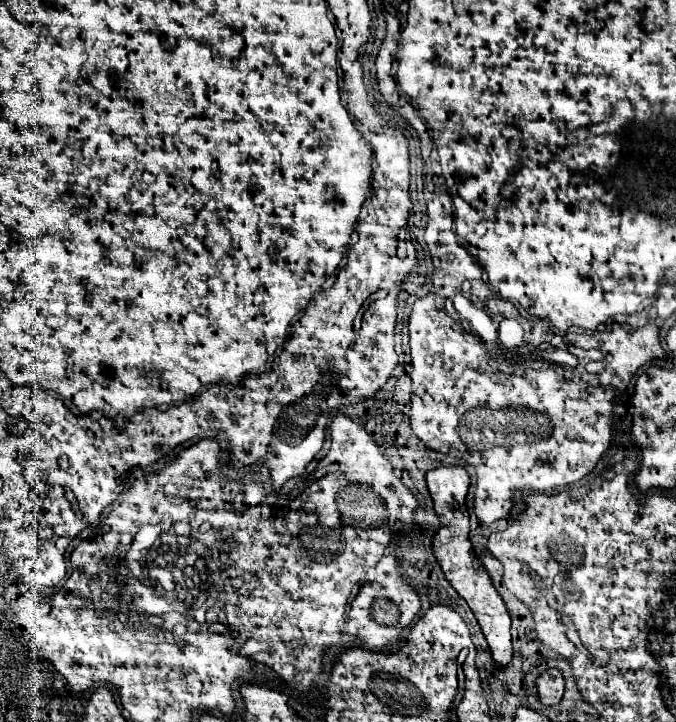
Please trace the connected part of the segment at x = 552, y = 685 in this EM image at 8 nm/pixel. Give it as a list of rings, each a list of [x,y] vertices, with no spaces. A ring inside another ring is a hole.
[[[547,669],[537,677],[537,697],[543,705],[557,705],[563,697],[563,675],[559,669]]]

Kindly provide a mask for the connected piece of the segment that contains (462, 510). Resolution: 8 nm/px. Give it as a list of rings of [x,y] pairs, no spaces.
[[[439,467],[427,473],[427,489],[433,499],[435,513],[439,517],[439,529],[433,535],[433,555],[437,563],[443,569],[445,579],[451,583],[451,587],[467,601],[471,607],[485,639],[489,645],[489,651],[493,655],[493,661],[497,667],[507,667],[511,657],[513,657],[513,645],[511,645],[511,635],[509,635],[509,625],[511,617],[505,609],[503,599],[495,591],[491,577],[483,569],[481,561],[475,557],[469,541],[469,513],[465,507],[467,491],[469,491],[469,475],[465,467]]]

